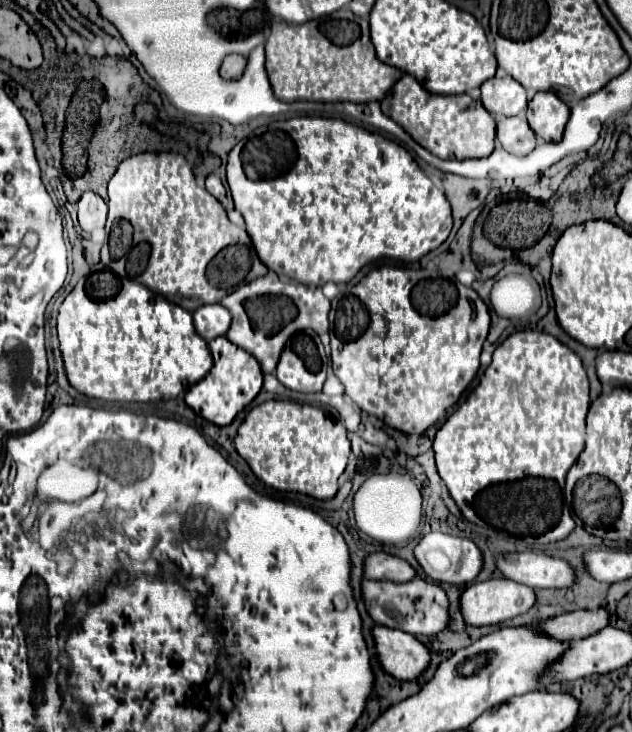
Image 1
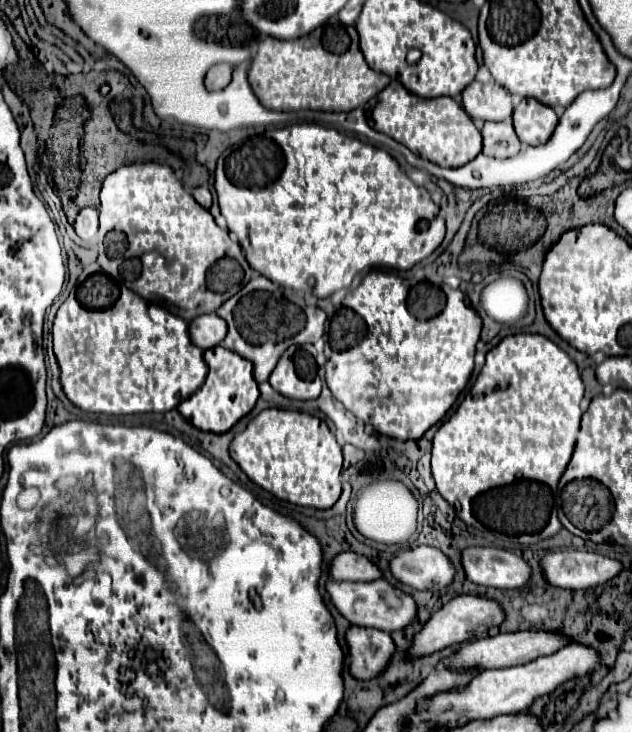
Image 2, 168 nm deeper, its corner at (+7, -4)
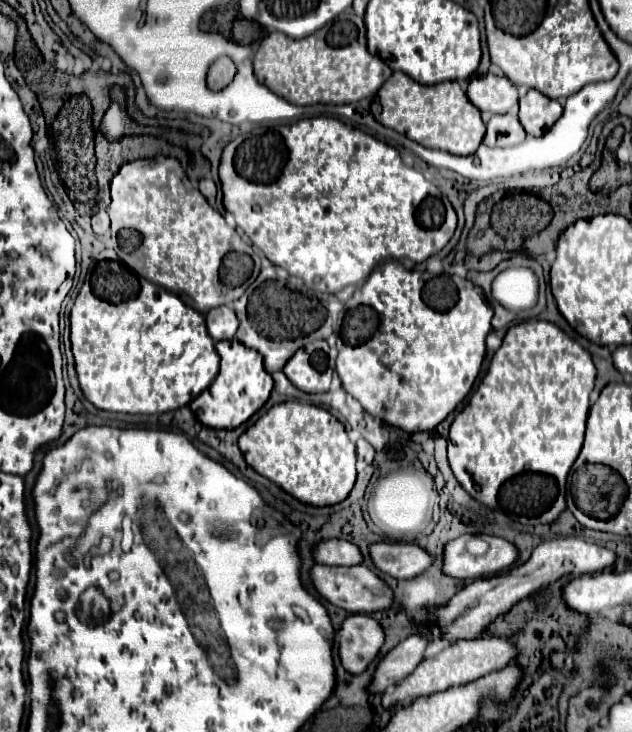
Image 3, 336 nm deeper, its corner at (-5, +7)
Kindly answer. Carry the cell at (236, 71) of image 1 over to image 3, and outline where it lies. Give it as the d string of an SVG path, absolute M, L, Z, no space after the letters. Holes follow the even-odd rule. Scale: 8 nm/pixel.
M224 56L224 58L218 58L212 66L210 66L210 72L208 72L208 86L212 90L220 90L224 86L228 86L232 82L236 74L236 66L232 62L232 58Z

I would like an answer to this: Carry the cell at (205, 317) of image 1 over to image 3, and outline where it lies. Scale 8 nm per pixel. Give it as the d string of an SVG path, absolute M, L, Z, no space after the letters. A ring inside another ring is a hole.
M218 306L212 308L206 314L206 328L208 334L220 342L220 340L232 340L238 330L238 316L230 306Z

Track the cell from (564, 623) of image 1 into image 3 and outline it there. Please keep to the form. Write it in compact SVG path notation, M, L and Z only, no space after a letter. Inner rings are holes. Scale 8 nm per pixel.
M480 636L480 638L472 638L472 640L456 640L454 644L446 644L438 656L422 660L418 664L418 668L402 684L394 686L392 690L386 690L382 704L384 704L384 708L400 706L400 704L404 704L404 700L410 700L410 698L422 696L422 694L432 694L432 692L440 692L442 688L468 684L484 674L490 674L490 672L504 668L506 664L514 662L516 656L518 656L516 646L508 638Z

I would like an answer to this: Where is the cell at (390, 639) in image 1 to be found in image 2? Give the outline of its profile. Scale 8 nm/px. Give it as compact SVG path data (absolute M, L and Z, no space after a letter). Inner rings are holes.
M352 625L346 631L348 671L354 679L368 681L384 671L392 653L394 641L386 631Z

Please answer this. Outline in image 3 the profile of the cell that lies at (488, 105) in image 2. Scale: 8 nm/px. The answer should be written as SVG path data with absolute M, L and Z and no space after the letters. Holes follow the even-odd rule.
M476 74L466 90L470 102L478 110L504 114L514 104L518 104L518 88L506 78L498 74Z

